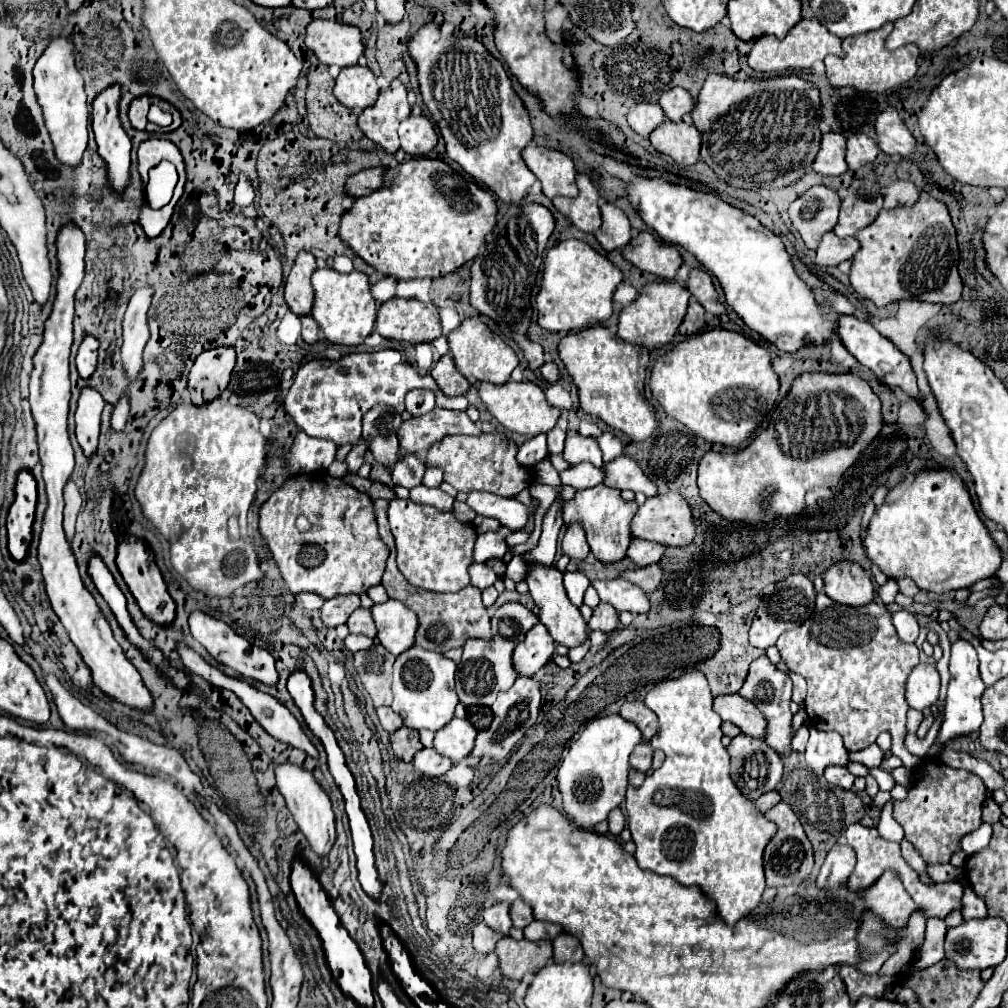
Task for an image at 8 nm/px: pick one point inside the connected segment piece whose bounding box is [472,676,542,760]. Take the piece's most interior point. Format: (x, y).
(516, 710)

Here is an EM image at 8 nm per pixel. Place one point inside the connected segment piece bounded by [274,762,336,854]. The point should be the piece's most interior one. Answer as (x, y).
(310, 805)

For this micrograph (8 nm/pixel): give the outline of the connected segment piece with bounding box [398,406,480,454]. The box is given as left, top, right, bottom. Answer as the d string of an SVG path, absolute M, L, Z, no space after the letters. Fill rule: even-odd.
M434 408L424 416L412 416L398 428L400 454L426 452L432 444L440 442L450 434L470 434L476 436L480 430L468 416L456 416L454 410Z

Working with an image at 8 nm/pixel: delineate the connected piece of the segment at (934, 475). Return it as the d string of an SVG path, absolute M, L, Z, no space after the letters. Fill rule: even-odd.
M922 470L888 490L884 504L874 512L866 528L864 548L868 558L878 564L888 578L912 578L918 588L934 594L970 588L978 580L992 578L1002 562L998 546L992 542L986 526L978 518L962 478L950 470Z

